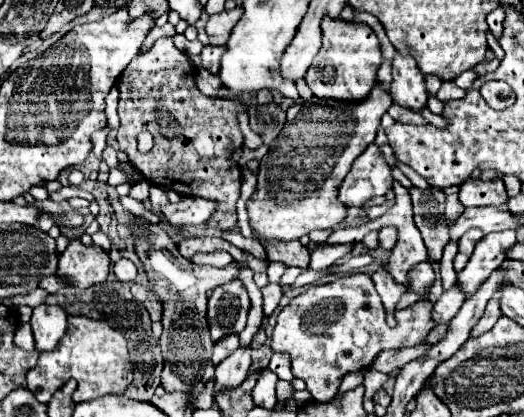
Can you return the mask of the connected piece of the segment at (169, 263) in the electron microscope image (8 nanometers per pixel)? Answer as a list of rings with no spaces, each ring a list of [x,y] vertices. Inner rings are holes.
[[[133,216],[127,224],[127,228],[131,228],[131,234],[143,234],[137,236],[137,244],[145,242],[145,240],[159,240],[159,243],[165,244],[163,248],[156,250],[155,248],[141,248],[137,250],[139,260],[145,266],[147,278],[149,278],[149,286],[151,290],[157,292],[157,298],[163,304],[163,334],[161,334],[161,350],[163,350],[163,358],[165,358],[165,368],[161,372],[161,384],[165,390],[173,392],[183,392],[183,394],[195,394],[203,388],[203,382],[213,378],[215,366],[211,364],[211,352],[213,352],[213,340],[209,336],[209,328],[207,328],[207,312],[205,302],[207,302],[207,292],[211,288],[217,288],[219,284],[227,284],[237,278],[239,274],[239,266],[237,262],[231,262],[225,268],[213,268],[213,266],[195,266],[189,258],[183,258],[177,250],[177,244],[172,241],[160,224],[151,224],[141,220],[139,216]]]

